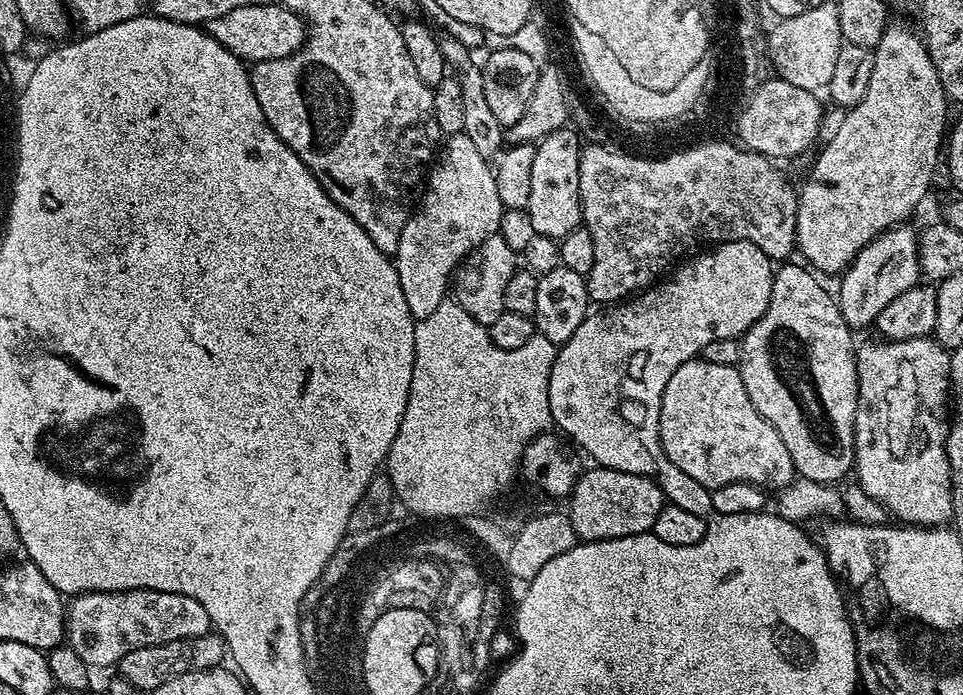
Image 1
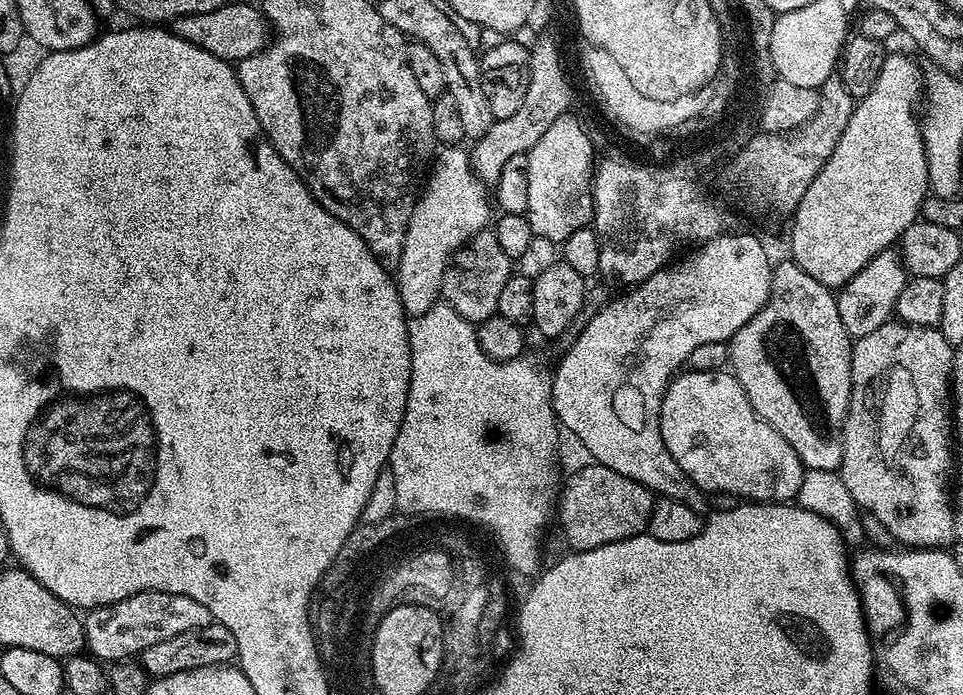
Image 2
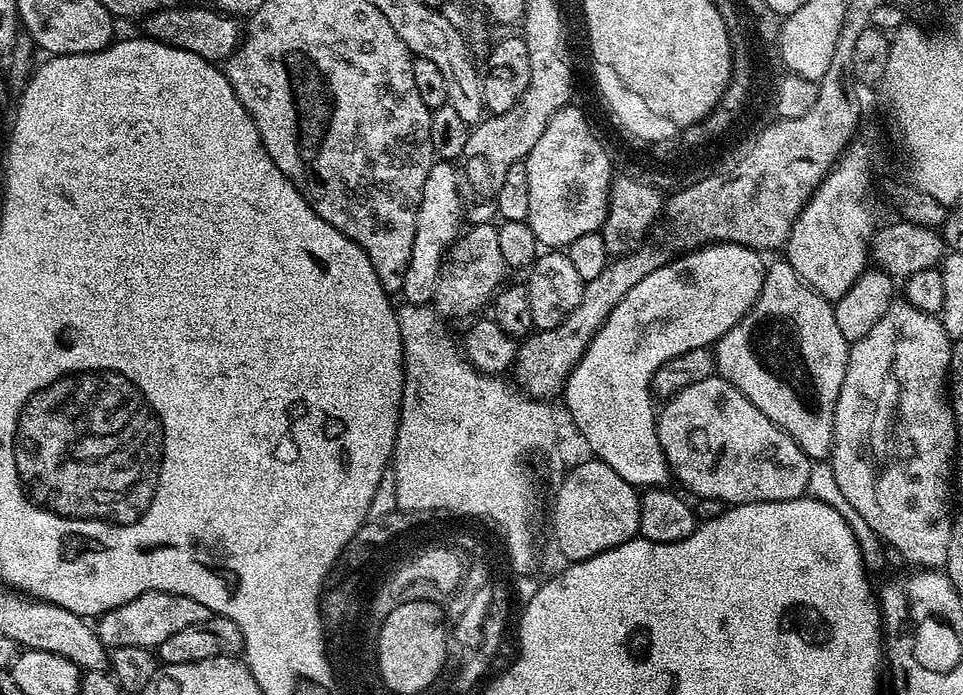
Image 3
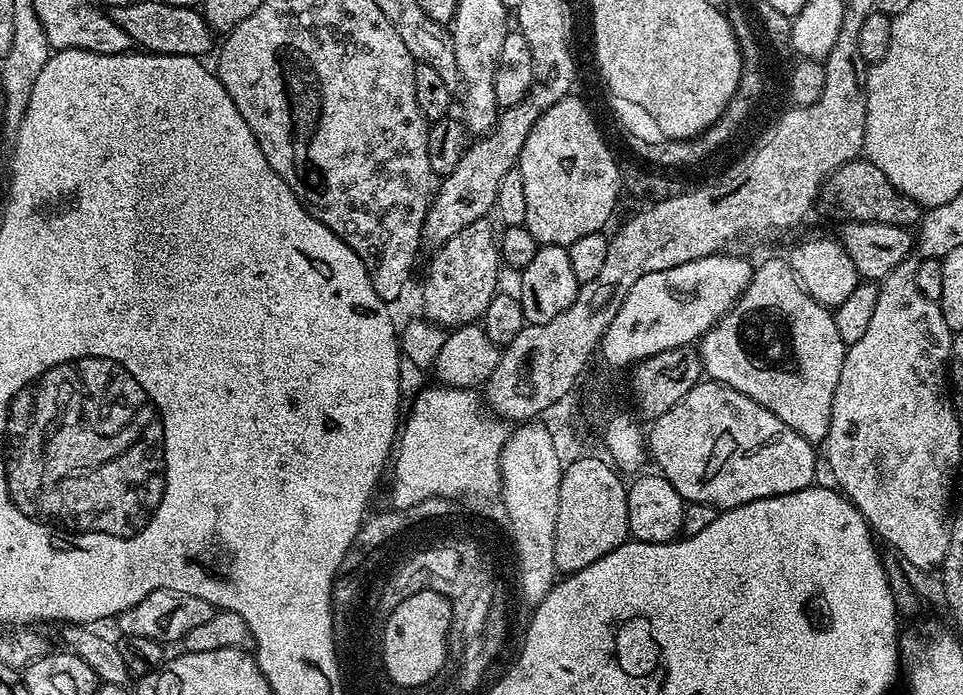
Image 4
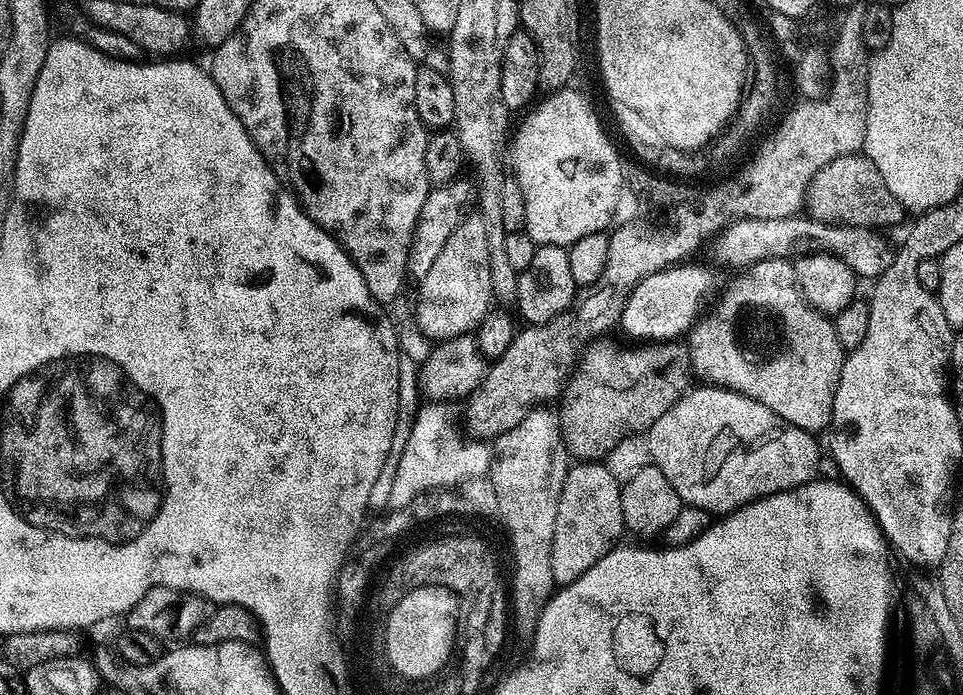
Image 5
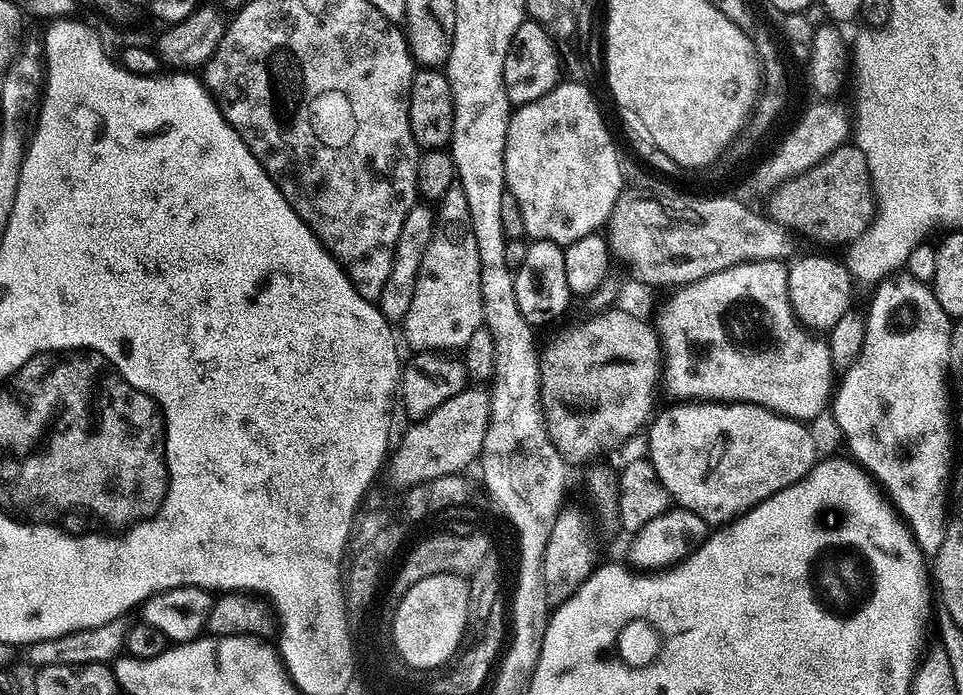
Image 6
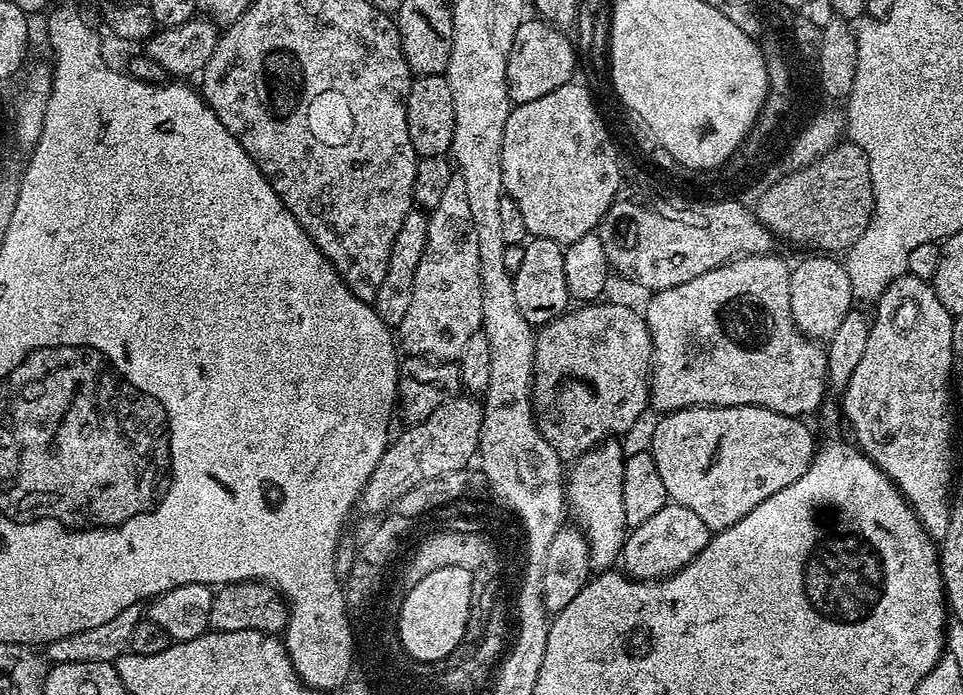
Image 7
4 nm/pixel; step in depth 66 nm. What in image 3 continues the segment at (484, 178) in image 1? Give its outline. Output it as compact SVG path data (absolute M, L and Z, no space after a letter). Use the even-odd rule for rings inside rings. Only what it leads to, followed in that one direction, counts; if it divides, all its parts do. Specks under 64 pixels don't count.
M433 163L430 174L426 174L426 186L422 190L418 226L414 230L414 250L410 250L410 266L406 266L403 299L410 304L427 305L435 297L436 283L444 256L448 248L462 231L460 216L465 215L465 205L460 203L458 172L451 163Z

